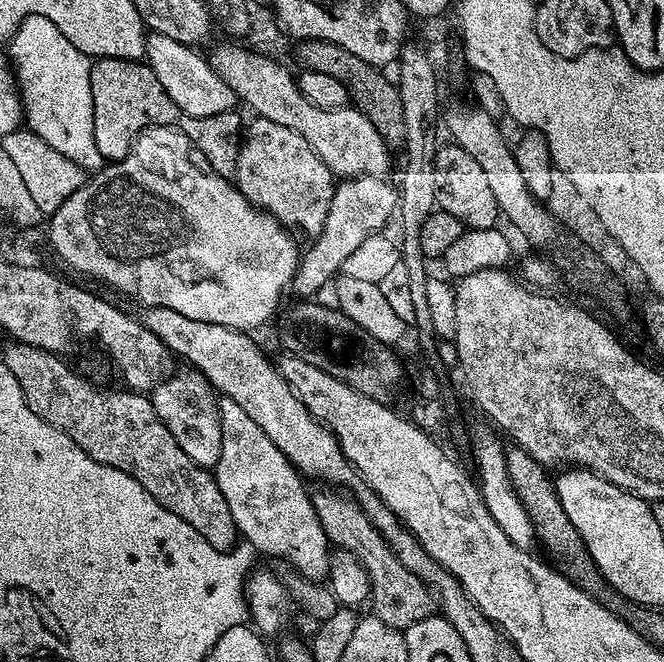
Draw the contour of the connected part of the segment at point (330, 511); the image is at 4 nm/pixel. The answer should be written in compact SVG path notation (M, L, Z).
M336 486L320 487L324 488L311 493L318 520L322 522L324 533L336 548L350 550L368 569L368 577L372 583L370 605L372 604L371 611L375 616L391 628L403 630L414 626L414 622L422 622L422 618L433 615L437 611L438 601L432 589L422 578L418 578L418 574L402 566L384 535L364 513L359 500Z

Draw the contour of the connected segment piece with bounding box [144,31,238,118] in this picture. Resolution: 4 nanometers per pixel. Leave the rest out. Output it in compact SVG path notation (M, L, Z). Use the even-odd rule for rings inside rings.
M149 31L147 37L148 41L144 47L146 63L154 70L154 78L162 82L162 90L170 94L170 102L178 106L181 114L206 118L233 111L237 107L234 90L214 71L207 55L199 56L196 53L199 51L193 45L174 42L174 38L166 38L166 34Z

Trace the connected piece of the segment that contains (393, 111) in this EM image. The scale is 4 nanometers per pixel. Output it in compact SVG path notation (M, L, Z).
M302 40L295 45L296 60L306 72L321 72L330 74L330 78L338 78L348 87L350 100L354 107L366 118L370 118L372 125L382 134L389 145L399 145L406 134L406 126L402 122L402 98L400 92L391 79L383 76L381 69L374 64L362 62L362 58L354 58L350 50L338 46L334 42L325 40Z

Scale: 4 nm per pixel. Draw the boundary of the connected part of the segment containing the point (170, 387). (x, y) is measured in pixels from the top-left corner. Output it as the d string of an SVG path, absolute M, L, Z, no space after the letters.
M195 370L169 374L150 393L150 399L160 421L174 434L178 446L198 466L215 469L222 454L222 426L220 425L220 400L212 383Z

